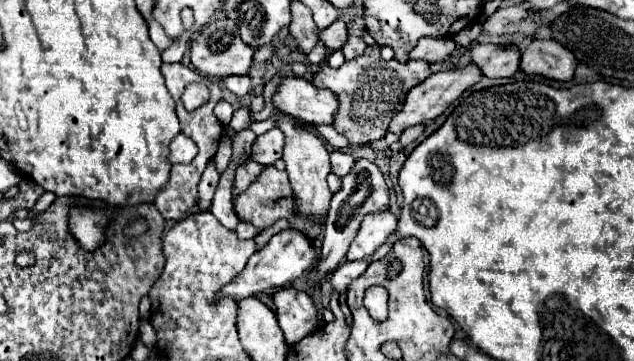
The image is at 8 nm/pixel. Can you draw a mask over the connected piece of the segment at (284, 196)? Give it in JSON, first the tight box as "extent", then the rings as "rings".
{"extent":[232,167,322,239],"rings":[[[264,167],[262,173],[252,181],[252,185],[248,185],[244,193],[234,197],[232,205],[238,219],[254,225],[260,233],[270,229],[278,219],[288,219],[292,229],[304,231],[312,239],[316,239],[322,233],[320,221],[312,221],[312,217],[300,217],[300,213],[296,213],[296,197],[292,197],[292,185],[288,185],[288,173],[276,167]]]}

